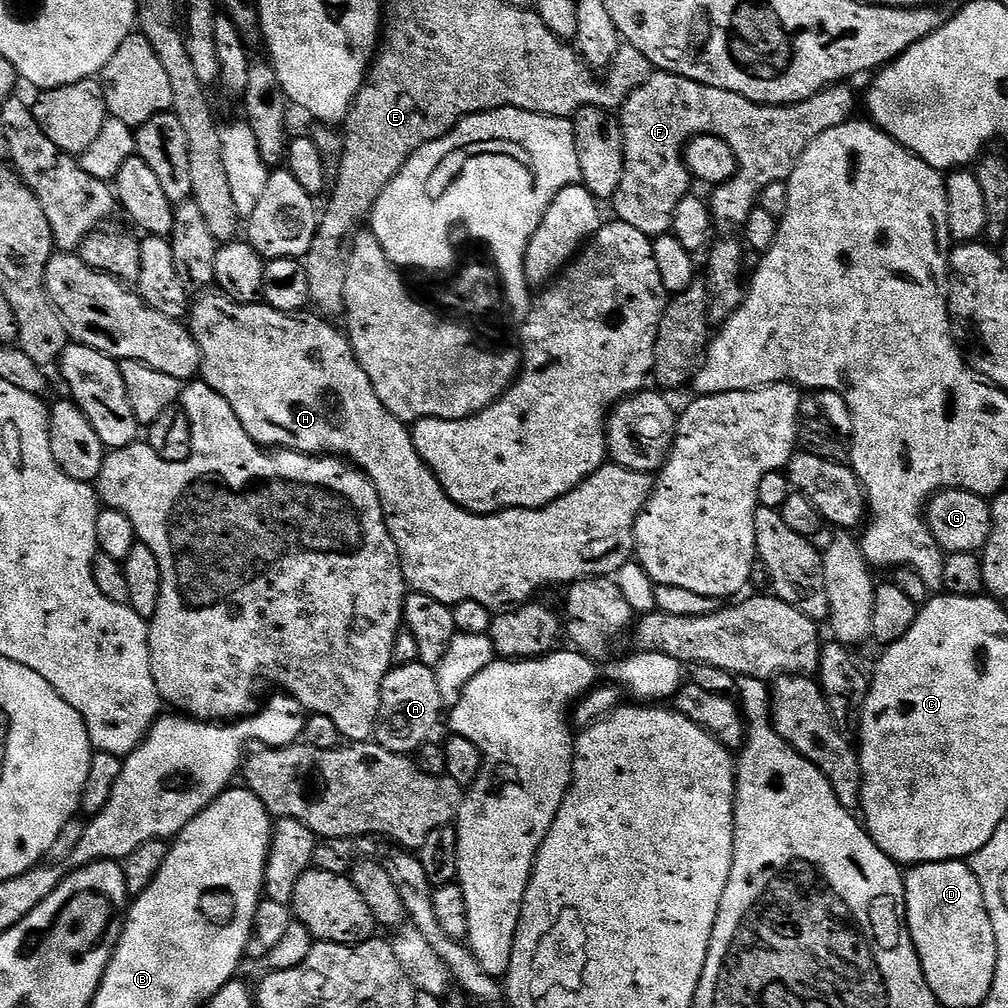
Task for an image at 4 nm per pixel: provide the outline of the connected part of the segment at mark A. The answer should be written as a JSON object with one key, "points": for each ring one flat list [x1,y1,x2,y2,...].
{"points":[[396,664,386,674,382,682,380,695,380,723,376,726,375,743,381,744,386,750,401,754,415,753,417,748,429,743,433,739,432,731,440,724,440,715,445,715,446,709,442,702,442,694,438,694,438,678,436,670,425,664]]}

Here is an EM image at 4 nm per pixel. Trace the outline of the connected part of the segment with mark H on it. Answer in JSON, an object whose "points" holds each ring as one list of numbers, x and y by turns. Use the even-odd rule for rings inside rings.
{"points":[[223,294,208,296,191,305,190,327,195,336,200,353,202,354,202,380,210,385,218,394,230,402,234,414,238,414,238,422,254,438,254,442,265,450,283,450,285,452,301,452,307,456,335,456,346,458,347,463,357,467,369,480,372,481,374,490,380,495,380,501,384,507,384,517,388,523,390,534,398,546,400,561,404,567,404,583,413,592,430,594,430,598,438,598,438,602,455,606,462,602,478,602,491,610,507,610,518,604,527,604,533,599,535,592,548,588,551,584,567,586,575,580,588,580,592,576,615,577,622,570,622,566,633,563,636,550,636,523,646,506,646,502,652,496,654,480,649,473,635,472,629,468,623,468,611,462,605,463,594,475,583,480,577,488,570,490,562,498,550,502,545,508,507,508,505,512,498,512,486,516,479,516,477,512,468,512,460,508,446,494,446,490,438,482,438,478,428,468,428,463,418,454,418,450,412,445,412,434,409,425,403,420,394,418,382,406,370,378,362,370,358,358,352,349,352,343,343,331,335,328,335,323,329,322,319,314,289,314,279,312,263,302,258,304,239,304]]}

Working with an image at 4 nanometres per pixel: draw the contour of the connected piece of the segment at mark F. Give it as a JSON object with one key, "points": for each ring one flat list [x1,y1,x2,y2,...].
{"points":[[657,71,646,83,638,86,634,94,624,103,620,110,621,128,624,140,624,166,622,182,612,199,615,217,634,226,649,238,667,235,671,229,674,210,682,198,689,195,693,179,688,175,684,164,683,153,686,144,696,136,721,137,726,146,734,150,736,174,730,182,719,185,710,196,710,207,715,227,743,229,744,223,760,202,762,190,787,182,798,166,800,156,826,130,844,124,853,119,856,112,856,92,851,83,831,84,823,88,817,96,812,96,800,104,756,104,753,100,742,98,730,90,718,90,714,86,699,84,687,80,685,76,671,76,668,72]]}

